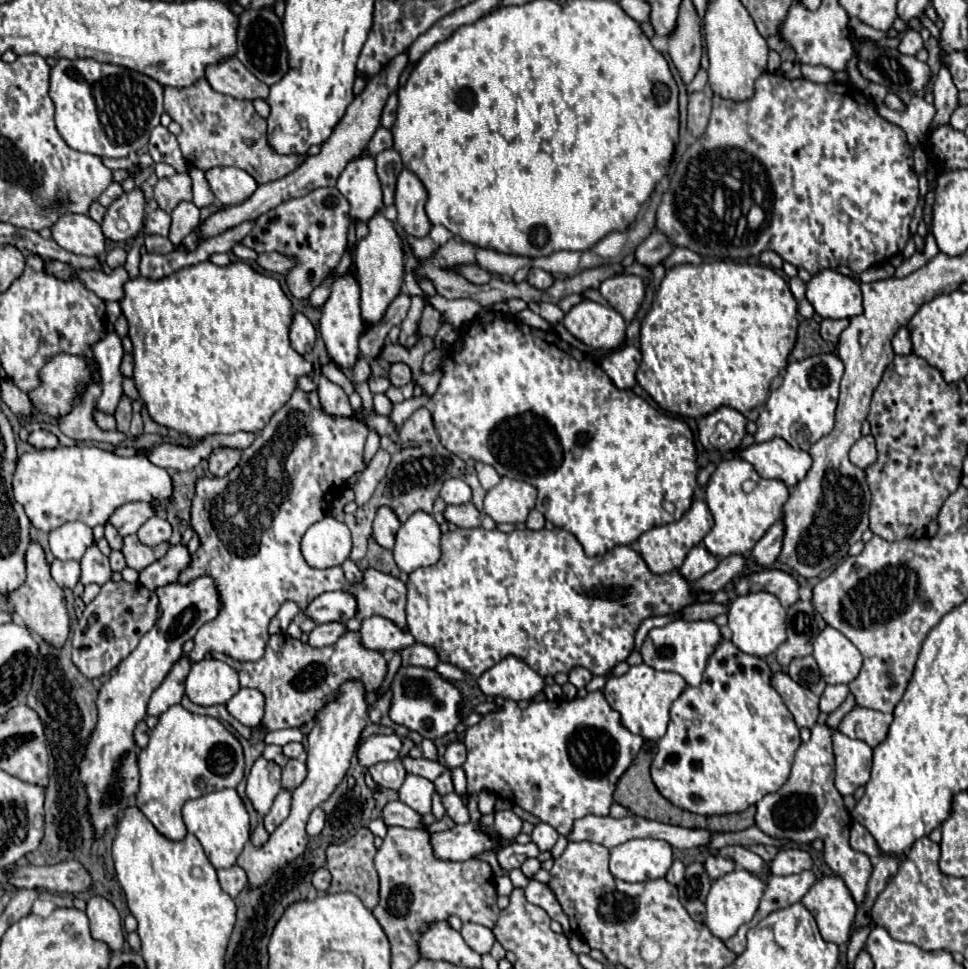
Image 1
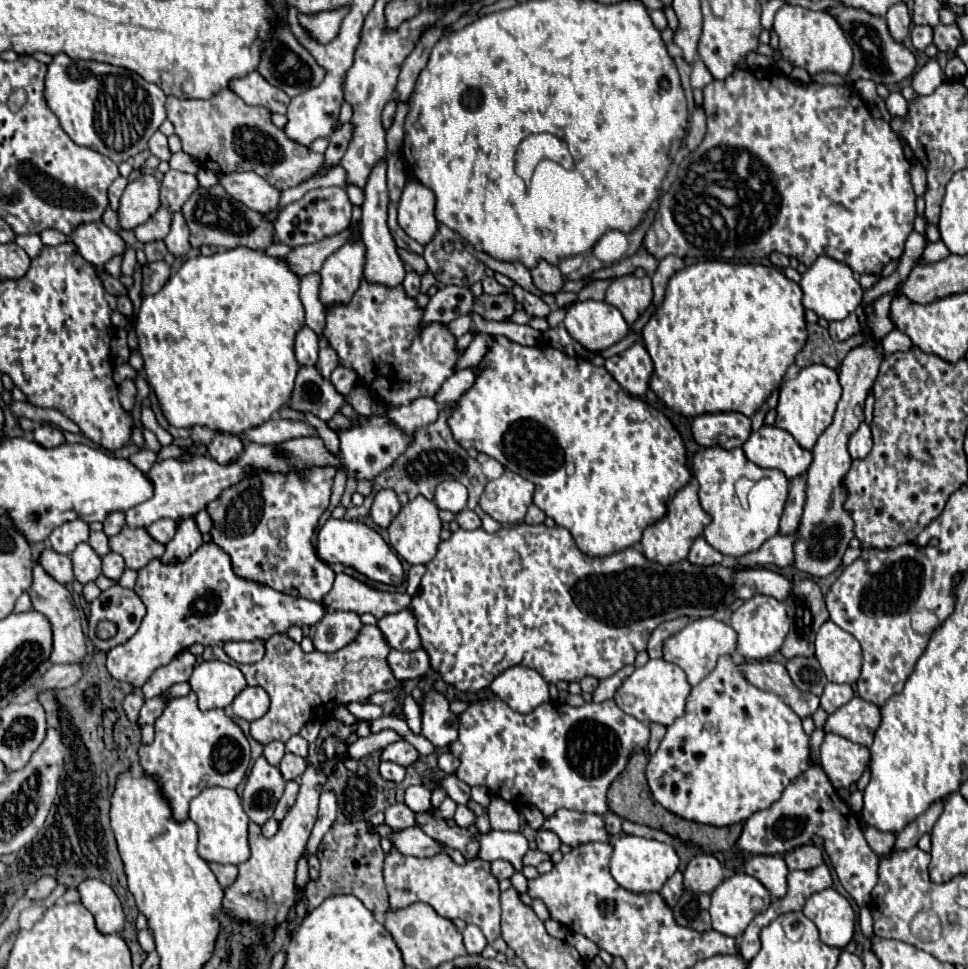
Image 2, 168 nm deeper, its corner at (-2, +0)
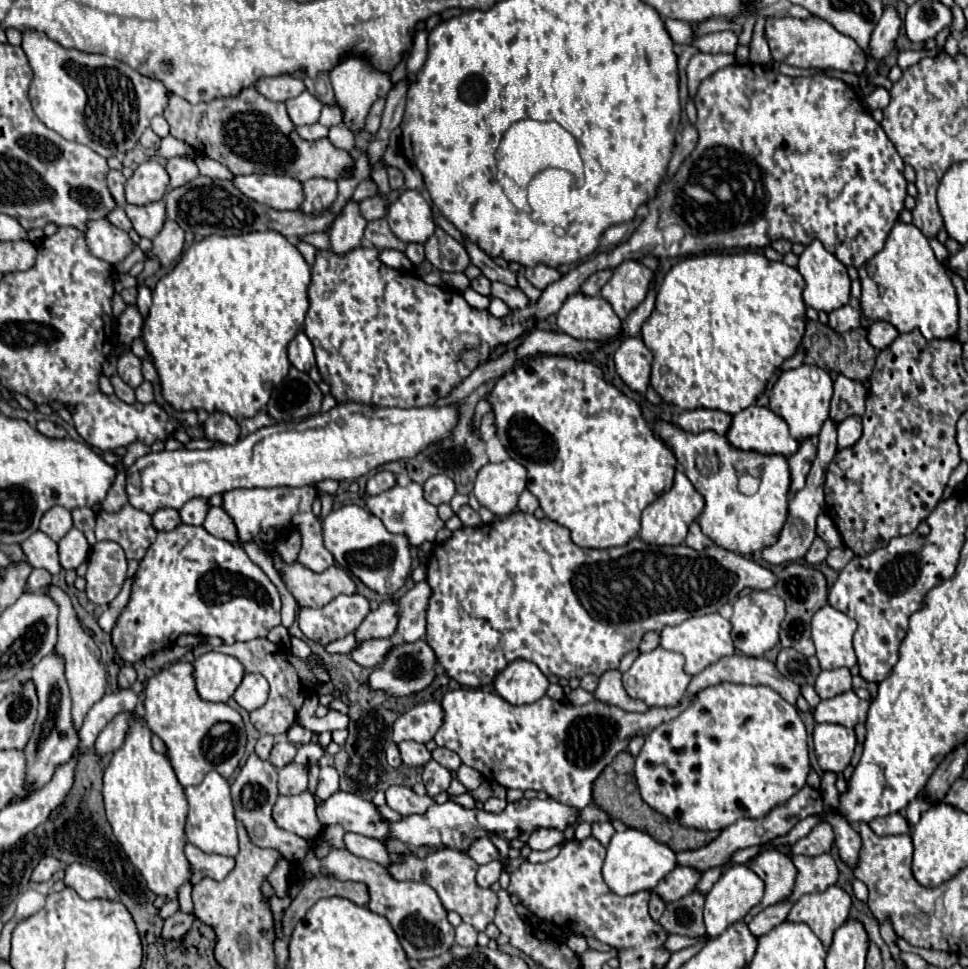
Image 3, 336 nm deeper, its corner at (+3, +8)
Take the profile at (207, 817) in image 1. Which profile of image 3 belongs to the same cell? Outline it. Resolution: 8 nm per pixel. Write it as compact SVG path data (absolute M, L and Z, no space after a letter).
M208 772L202 784L186 788L186 798L190 806L188 820L186 820L188 842L200 848L202 852L234 858L240 848L238 848L238 834L236 834L238 822L234 816L234 804L232 804L228 780L222 778L218 772Z

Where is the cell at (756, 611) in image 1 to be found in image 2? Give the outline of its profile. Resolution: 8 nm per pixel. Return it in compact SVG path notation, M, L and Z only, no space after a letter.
M755 594L751 600L747 600L743 606L739 606L731 616L731 626L739 634L737 654L745 660L765 660L771 658L783 644L787 632L789 632L789 616L785 612L783 602Z

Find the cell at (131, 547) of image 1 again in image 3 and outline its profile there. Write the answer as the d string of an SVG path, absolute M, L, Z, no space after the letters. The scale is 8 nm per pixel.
M126 504L120 512L100 512L96 518L96 538L120 544L128 560L142 560L150 544L156 540L150 516Z

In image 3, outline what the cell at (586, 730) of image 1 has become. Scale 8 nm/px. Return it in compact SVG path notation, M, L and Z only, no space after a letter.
M460 688L448 692L442 698L444 724L434 740L438 746L454 750L460 756L462 764L476 768L488 782L496 782L504 788L542 790L550 798L582 810L592 804L592 784L596 782L600 772L614 760L614 756L628 748L630 738L634 738L636 734L650 734L664 720L670 720L672 716L682 712L690 702L690 698L684 698L676 708L650 708L644 714L634 714L600 700L574 706L562 700L552 700L550 696L542 696L534 704L512 706L496 692Z

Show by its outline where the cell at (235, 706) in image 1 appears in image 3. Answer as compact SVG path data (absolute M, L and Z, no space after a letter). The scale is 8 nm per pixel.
M246 674L234 692L234 700L248 712L260 708L268 698L268 682L262 674Z

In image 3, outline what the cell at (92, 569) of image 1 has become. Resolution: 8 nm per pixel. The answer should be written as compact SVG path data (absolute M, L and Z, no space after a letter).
M72 528L60 542L58 542L58 552L60 552L60 564L64 570L76 570L82 562L86 562L90 544L86 542L84 534L78 528Z

